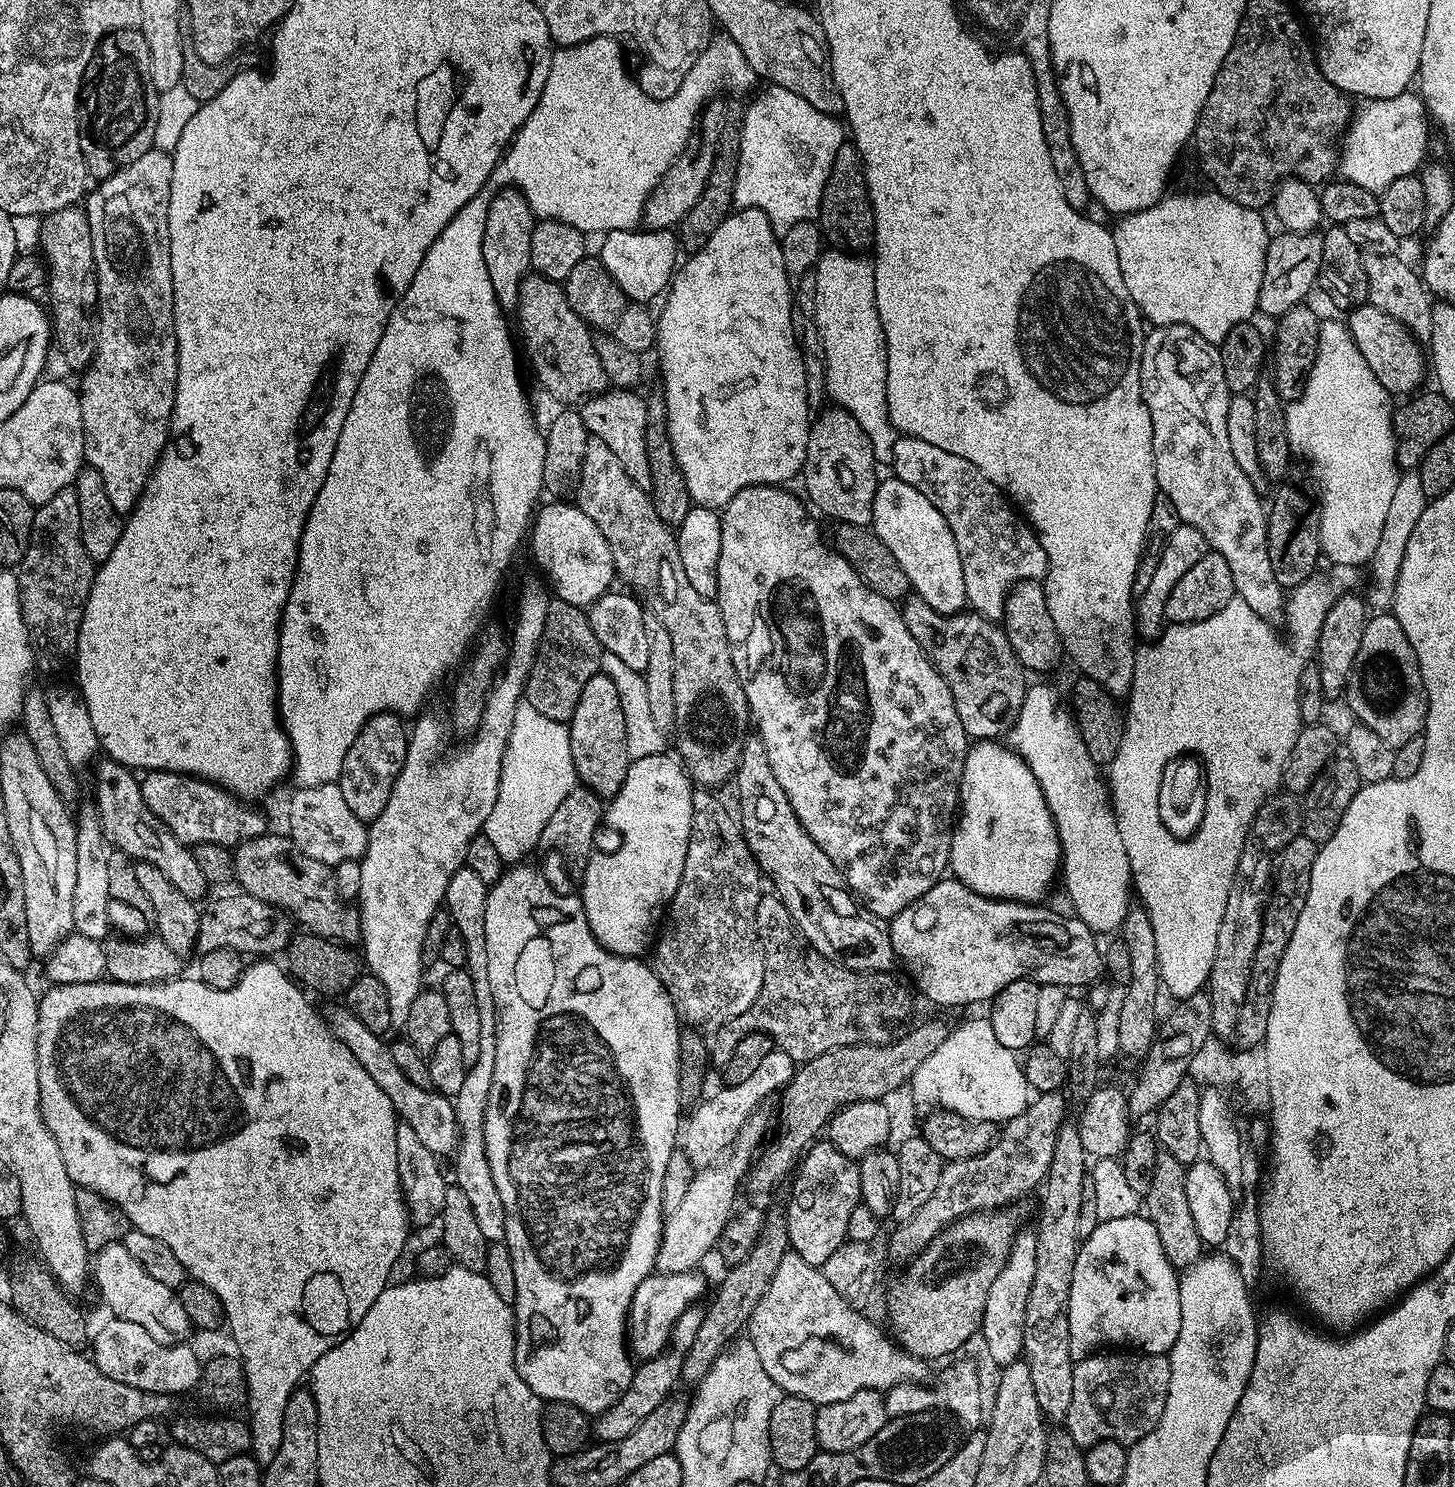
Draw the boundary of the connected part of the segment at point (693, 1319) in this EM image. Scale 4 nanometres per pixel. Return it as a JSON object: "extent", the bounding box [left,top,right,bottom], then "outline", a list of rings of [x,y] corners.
{"extent":[594,1306,704,1442],"outline":[[[700,1306],[690,1307],[681,1314],[676,1325],[672,1327],[670,1347],[657,1356],[653,1356],[651,1360],[643,1361],[633,1371],[632,1381],[626,1394],[622,1394],[622,1398],[618,1398],[614,1406],[610,1406],[595,1417],[594,1436],[597,1441],[615,1442],[626,1438],[626,1434],[631,1434],[652,1411],[658,1410],[658,1406],[662,1406],[662,1402],[673,1395],[675,1388],[672,1387],[681,1383],[680,1375],[684,1354],[690,1350],[694,1342],[694,1334],[698,1334],[698,1326],[702,1326],[703,1317],[704,1308]]]}

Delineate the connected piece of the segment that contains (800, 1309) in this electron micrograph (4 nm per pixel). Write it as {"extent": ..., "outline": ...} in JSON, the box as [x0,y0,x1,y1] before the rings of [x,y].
{"extent":[746,1250,929,1406],"outline":[[[790,1250],[782,1258],[782,1262],[778,1262],[778,1270],[774,1270],[774,1278],[770,1278],[770,1286],[766,1286],[766,1294],[762,1294],[754,1314],[748,1320],[746,1336],[747,1339],[752,1341],[754,1350],[762,1362],[762,1370],[766,1370],[766,1374],[770,1374],[770,1378],[779,1386],[781,1393],[806,1398],[812,1404],[819,1406],[821,1404],[841,1402],[842,1399],[851,1398],[858,1391],[866,1390],[867,1388],[887,1390],[897,1388],[900,1384],[923,1381],[922,1378],[927,1374],[929,1365],[918,1357],[910,1355],[909,1352],[905,1352],[899,1343],[894,1342],[891,1335],[888,1335],[889,1337],[884,1336],[883,1330],[874,1321],[867,1320],[864,1316],[859,1316],[852,1308],[855,1307],[846,1298],[842,1298],[842,1294],[838,1294],[838,1290],[834,1290],[834,1286],[830,1286],[830,1282],[826,1282],[823,1271],[817,1265],[806,1262],[797,1252]]]}

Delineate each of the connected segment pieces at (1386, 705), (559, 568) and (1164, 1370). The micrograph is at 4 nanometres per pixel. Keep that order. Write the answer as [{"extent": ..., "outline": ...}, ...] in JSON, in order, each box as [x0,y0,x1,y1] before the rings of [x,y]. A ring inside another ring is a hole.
[{"extent":[1347,614,1428,749],"outline":[[[1376,614],[1369,619],[1362,630],[1362,646],[1358,650],[1358,658],[1354,658],[1352,672],[1348,675],[1350,687],[1347,689],[1348,708],[1356,715],[1355,719],[1364,724],[1382,742],[1386,742],[1391,748],[1398,749],[1410,738],[1421,735],[1424,730],[1424,723],[1428,717],[1428,696],[1424,692],[1424,685],[1420,679],[1420,663],[1416,660],[1414,650],[1410,646],[1410,638],[1402,630],[1402,626],[1391,614]],[[1364,672],[1372,672],[1376,680],[1367,684],[1364,681]]]},{"extent":[530,503,617,609],"outline":[[[548,503],[552,504],[544,509],[541,507],[530,524],[532,556],[537,566],[548,575],[547,583],[555,599],[587,609],[613,587],[612,580],[617,579],[614,558],[602,530],[598,530],[598,526],[594,526],[594,522],[590,522],[575,503]]]},{"extent":[1066,1350,1170,1450],"outline":[[[1108,1350],[1103,1354],[1093,1354],[1085,1356],[1083,1360],[1079,1361],[1073,1367],[1073,1401],[1070,1402],[1068,1417],[1066,1419],[1066,1431],[1074,1438],[1074,1442],[1079,1448],[1085,1450],[1092,1444],[1097,1444],[1103,1440],[1117,1440],[1119,1444],[1131,1446],[1137,1440],[1141,1440],[1146,1434],[1150,1434],[1158,1426],[1158,1422],[1162,1418],[1162,1410],[1166,1406],[1166,1398],[1170,1390],[1170,1362],[1167,1355],[1162,1356],[1149,1356],[1147,1354],[1137,1354],[1132,1350]]]}]

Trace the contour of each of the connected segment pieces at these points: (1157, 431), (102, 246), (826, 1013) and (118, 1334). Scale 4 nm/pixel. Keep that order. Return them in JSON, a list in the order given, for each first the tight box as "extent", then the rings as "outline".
[{"extent":[1140,324,1286,622],"outline":[[[1165,324],[1153,327],[1144,337],[1144,349],[1142,350],[1142,362],[1140,363],[1140,393],[1144,399],[1144,405],[1150,410],[1152,453],[1154,454],[1154,466],[1156,467],[1156,486],[1162,493],[1163,499],[1170,501],[1174,506],[1174,510],[1180,515],[1180,522],[1182,524],[1194,526],[1194,530],[1202,530],[1209,549],[1222,554],[1222,558],[1226,558],[1226,562],[1230,565],[1230,574],[1234,578],[1236,596],[1244,600],[1246,606],[1250,606],[1262,619],[1269,622],[1276,622],[1279,616],[1281,619],[1286,612],[1286,589],[1280,585],[1278,578],[1274,578],[1274,570],[1270,562],[1266,504],[1265,501],[1264,504],[1260,501],[1261,493],[1252,485],[1250,478],[1246,474],[1242,474],[1242,466],[1238,466],[1238,462],[1234,462],[1234,454],[1230,450],[1230,438],[1226,438],[1226,410],[1228,409],[1230,393],[1226,386],[1226,374],[1222,370],[1222,358],[1220,357],[1219,347],[1206,342],[1206,338],[1202,338],[1202,334],[1198,334],[1193,328],[1185,324]]]},{"extent":[78,150,178,514],"outline":[[[153,150],[142,154],[133,164],[120,169],[107,180],[99,181],[96,189],[86,196],[86,212],[93,235],[94,262],[96,263],[96,294],[98,297],[98,327],[96,334],[96,353],[92,363],[83,373],[84,381],[78,384],[80,405],[82,406],[82,430],[84,431],[84,458],[87,467],[98,470],[102,474],[102,482],[106,482],[106,494],[110,497],[110,506],[121,514],[131,513],[138,501],[140,493],[148,484],[152,470],[160,454],[168,444],[176,383],[178,382],[178,354],[176,353],[176,331],[172,317],[172,271],[170,270],[170,238],[168,237],[168,203],[170,202],[170,182],[172,181],[172,157],[163,150]]]},{"extent":[710,894,914,1065],"outline":[[[775,894],[761,895],[758,910],[754,914],[754,926],[764,955],[762,990],[758,990],[758,998],[754,998],[746,1014],[726,1022],[714,1033],[710,1056],[715,1063],[717,1060],[717,1065],[724,1065],[730,1054],[734,1054],[734,1046],[738,1046],[738,1042],[742,1042],[742,1038],[746,1038],[746,1034],[751,1032],[766,1034],[772,1039],[775,1047],[790,1054],[790,1058],[797,1062],[818,1058],[827,1051],[851,1044],[891,1044],[908,1032],[914,1020],[912,996],[908,993],[906,985],[899,984],[892,977],[891,971],[851,972],[849,968],[818,954],[818,950],[810,947],[807,940],[797,932],[790,910],[786,910],[780,897]]]},{"extent":[90,1318,202,1396],"outline":[[[108,1318],[108,1321],[106,1321],[105,1324],[97,1330],[97,1332],[95,1329],[94,1335],[91,1337],[90,1349],[92,1348],[92,1352],[90,1351],[90,1356],[91,1359],[95,1360],[98,1370],[102,1370],[102,1374],[106,1374],[106,1378],[114,1378],[114,1382],[126,1382],[126,1386],[134,1386],[143,1392],[161,1392],[167,1396],[176,1396],[177,1394],[181,1394],[180,1392],[190,1391],[191,1388],[193,1391],[193,1389],[195,1389],[200,1383],[200,1369],[202,1367],[202,1360],[201,1357],[196,1357],[196,1352],[190,1345],[191,1343],[188,1342],[163,1344],[154,1338],[150,1338],[150,1334],[146,1334],[146,1330],[142,1330],[142,1326],[138,1326],[138,1322],[126,1322],[125,1320],[121,1320],[119,1318]]]}]

